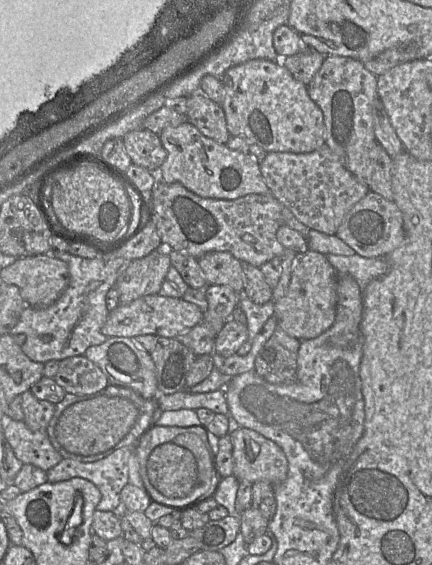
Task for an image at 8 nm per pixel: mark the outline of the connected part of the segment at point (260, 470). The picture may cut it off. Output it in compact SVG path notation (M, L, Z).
M242 428L230 434L233 446L233 475L239 481L266 481L275 486L288 474L283 450L260 433Z

